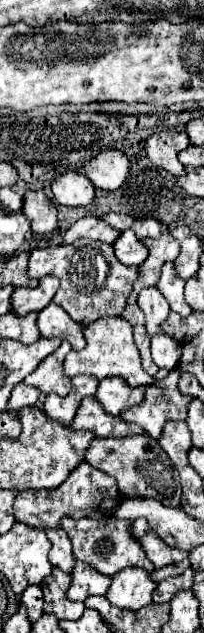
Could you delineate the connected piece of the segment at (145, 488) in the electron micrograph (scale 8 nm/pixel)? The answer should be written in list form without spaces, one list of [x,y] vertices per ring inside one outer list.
[[[131,435],[131,437],[117,437],[117,439],[95,437],[91,441],[91,447],[87,449],[85,461],[91,467],[115,477],[119,491],[127,499],[153,497],[169,507],[179,507],[179,499],[181,499],[179,473],[175,471],[175,467],[171,465],[171,459],[167,459],[159,443],[149,435]]]

